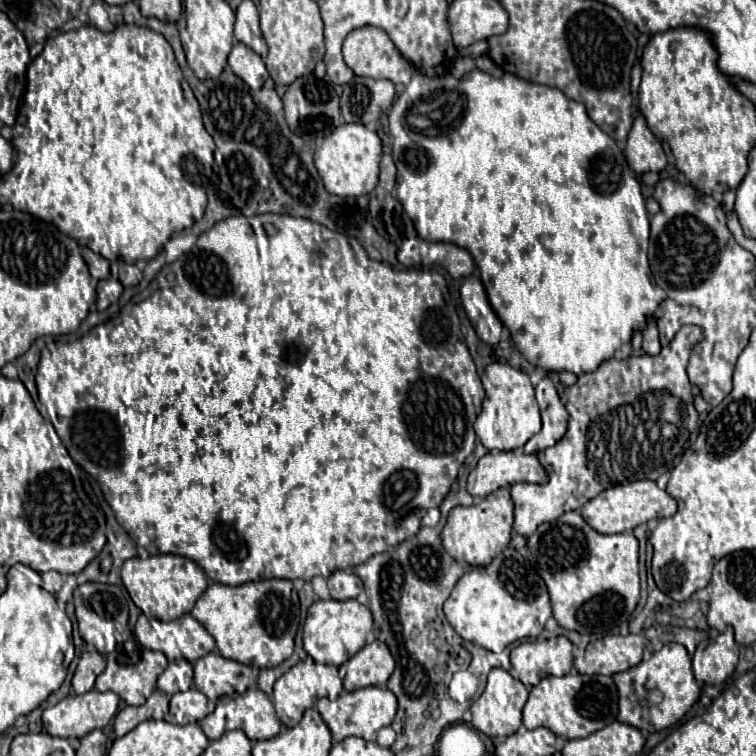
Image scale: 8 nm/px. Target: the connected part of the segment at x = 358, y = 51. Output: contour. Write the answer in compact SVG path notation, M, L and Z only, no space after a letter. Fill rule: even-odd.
M360 27L356 31L352 31L342 45L342 55L346 65L354 71L354 75L362 75L362 77L372 77L372 79L390 79L392 83L410 83L414 67L396 51L394 43L390 41L390 37L378 29L378 27Z

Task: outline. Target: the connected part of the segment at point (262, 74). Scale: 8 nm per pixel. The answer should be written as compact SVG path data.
M236 43L228 55L228 65L250 89L260 89L268 79L266 65L260 55L256 55L250 47Z

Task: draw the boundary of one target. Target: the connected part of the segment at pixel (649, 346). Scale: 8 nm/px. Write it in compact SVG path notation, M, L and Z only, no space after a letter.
M650 323L650 325L646 327L642 349L644 349L648 355L658 355L658 351L660 351L660 341L658 341L658 329L656 329L656 323Z

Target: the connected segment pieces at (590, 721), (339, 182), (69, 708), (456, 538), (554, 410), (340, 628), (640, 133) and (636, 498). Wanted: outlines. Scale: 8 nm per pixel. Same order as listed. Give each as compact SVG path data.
M568 673L564 677L546 677L536 687L532 687L522 709L522 723L526 729L546 727L558 737L580 739L610 725L612 721L616 721L616 715L618 691L612 677Z
M346 123L332 131L314 153L314 165L330 195L360 197L368 195L378 183L378 165L382 155L380 137L362 123Z
M92 689L92 691L84 693L84 695L68 695L60 703L56 703L54 707L44 709L42 725L44 725L44 731L48 735L64 737L64 739L80 739L80 737L88 735L94 729L106 727L110 723L110 719L116 715L118 703L120 703L120 697L116 693L112 693L112 691L100 693L100 691Z
M498 489L490 493L478 505L454 507L442 529L442 547L456 561L464 561L474 567L484 567L486 563L490 563L490 559L494 559L494 555L498 555L498 551L504 551L510 543L514 521L512 511L514 505L508 489Z
M548 377L536 385L536 401L542 415L542 429L524 445L524 453L538 453L552 447L568 429L568 411L564 409L556 387Z
M356 599L348 601L316 601L304 623L304 649L316 663L342 665L366 645L366 635L372 631L372 613Z
M638 115L632 123L632 129L626 139L624 155L626 155L626 161L630 163L632 171L636 171L636 173L662 171L668 163L662 143L650 133L642 115Z
M634 481L628 485L614 485L602 493L598 493L594 499L590 499L588 503L584 503L580 507L580 515L584 517L584 521L596 529L598 533L604 535L612 535L612 533L624 533L624 531L632 531L634 527L650 521L650 519L662 519L662 517L670 517L676 513L676 501L662 489L658 489L658 485L654 481Z

